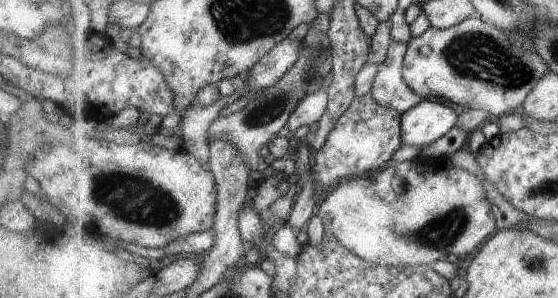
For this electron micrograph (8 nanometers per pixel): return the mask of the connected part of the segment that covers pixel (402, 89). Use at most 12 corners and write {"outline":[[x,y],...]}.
{"outline":[[390,41],[371,92],[403,115],[424,101],[403,77],[408,43]]}

